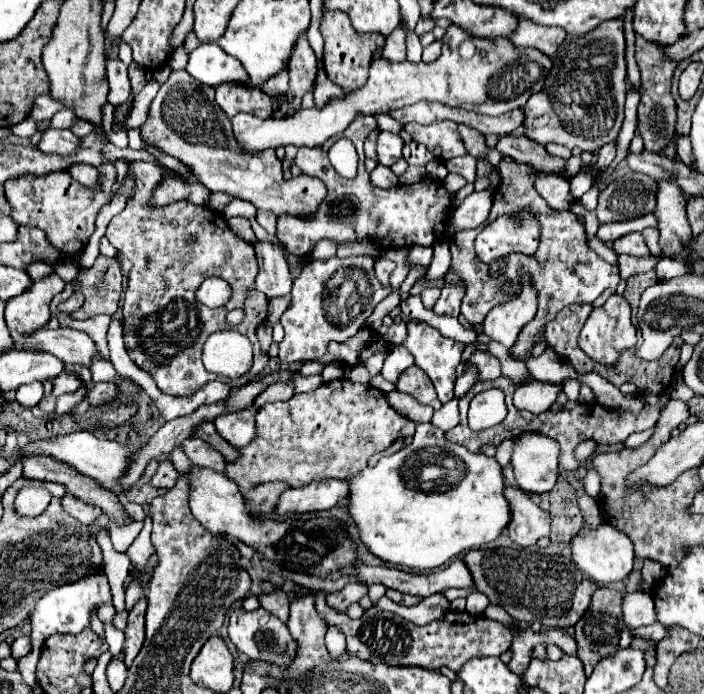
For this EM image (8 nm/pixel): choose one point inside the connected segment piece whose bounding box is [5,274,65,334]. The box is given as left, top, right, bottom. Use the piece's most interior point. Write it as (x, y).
(27, 313)

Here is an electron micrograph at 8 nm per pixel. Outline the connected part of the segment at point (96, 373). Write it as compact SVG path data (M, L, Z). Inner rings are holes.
M99 354L95 356L93 364L91 364L91 372L93 372L93 384L95 384L95 378L101 378L101 380L111 380L117 384L117 388L121 386L121 376L115 372L113 364L105 358L101 358Z

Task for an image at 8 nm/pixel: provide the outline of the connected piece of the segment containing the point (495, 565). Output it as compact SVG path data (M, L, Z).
M491 548L471 550L463 556L475 576L475 588L503 606L519 622L539 622L543 628L571 628L587 612L591 594L599 588L591 580L581 580L581 572L569 558L541 554L537 550Z

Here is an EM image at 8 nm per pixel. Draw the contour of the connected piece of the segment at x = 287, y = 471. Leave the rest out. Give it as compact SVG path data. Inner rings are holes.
M345 378L323 382L317 390L295 394L287 402L265 404L257 412L257 428L259 436L247 448L239 450L241 458L235 464L227 464L225 468L225 474L239 484L241 492L273 480L283 480L291 486L304 486L321 478L351 480L351 476L357 476L367 468L367 462L375 452L383 452L397 438L411 438L415 434L415 422L393 410L381 390L369 384L349 382Z

